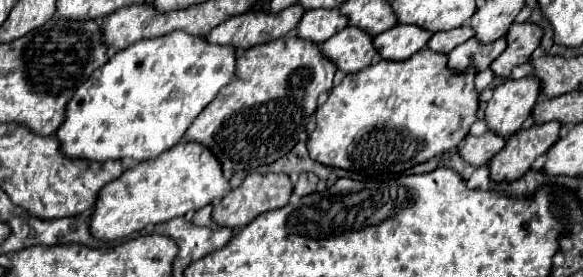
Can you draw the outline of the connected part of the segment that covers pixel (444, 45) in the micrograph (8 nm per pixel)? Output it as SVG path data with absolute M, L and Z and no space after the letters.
M457 27L457 29L451 29L451 31L437 31L437 33L433 33L433 37L429 39L427 49L435 51L435 53L447 55L447 53L453 51L457 45L465 43L465 41L471 39L471 37L473 37L471 27Z

